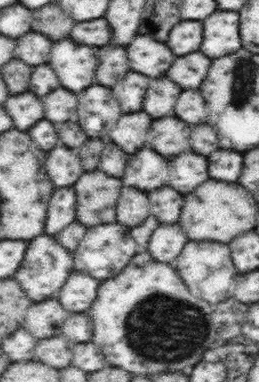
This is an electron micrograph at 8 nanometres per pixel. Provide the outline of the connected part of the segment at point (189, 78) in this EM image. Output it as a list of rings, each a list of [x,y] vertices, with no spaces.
[[[191,53],[185,57],[179,57],[175,65],[167,71],[167,77],[177,81],[183,89],[199,89],[203,83],[203,77],[207,77],[211,67],[211,59],[203,53]]]

